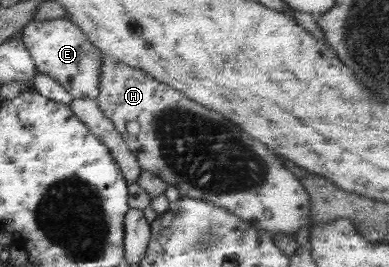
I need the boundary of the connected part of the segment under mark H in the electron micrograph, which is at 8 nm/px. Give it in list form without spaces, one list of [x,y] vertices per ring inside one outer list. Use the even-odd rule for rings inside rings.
[[[99,49],[98,54],[102,57],[103,63],[99,96],[96,100],[106,117],[125,137],[130,150],[137,155],[143,171],[156,173],[168,183],[170,190],[179,191],[182,196],[215,202],[229,213],[233,213],[235,217],[266,232],[281,231],[295,235],[299,228],[307,226],[311,219],[310,194],[306,192],[302,183],[299,183],[299,179],[267,151],[263,143],[251,139],[235,123],[227,121],[221,113],[215,113],[191,101],[173,86],[166,85],[166,82],[151,78],[146,70],[125,65],[118,61],[117,57],[102,53]],[[131,121],[139,123],[141,129],[137,139],[133,140],[127,138],[125,131],[127,123]]]

